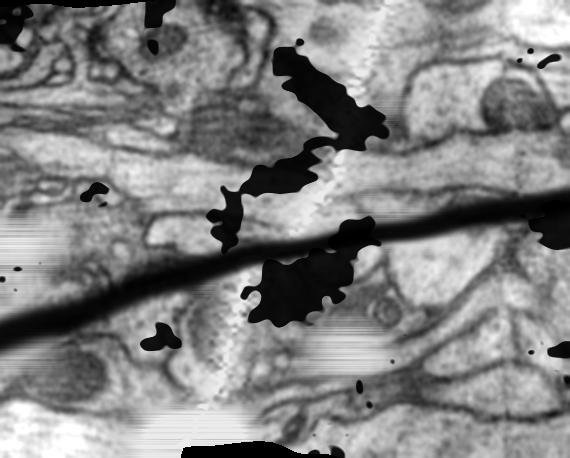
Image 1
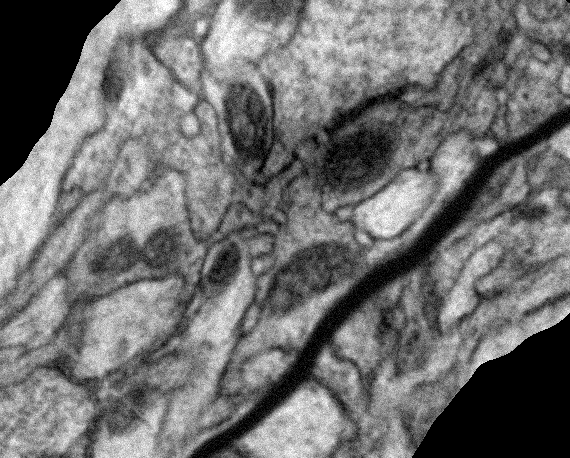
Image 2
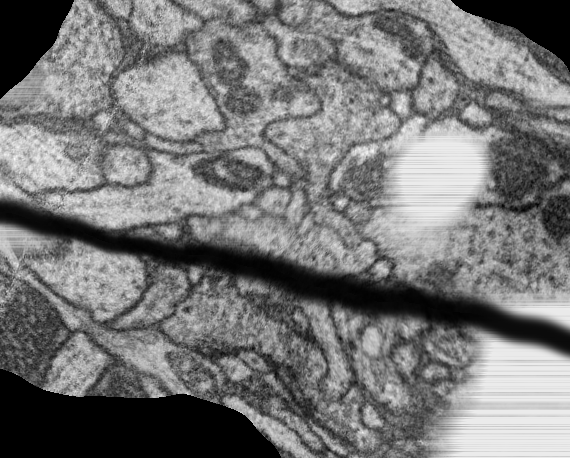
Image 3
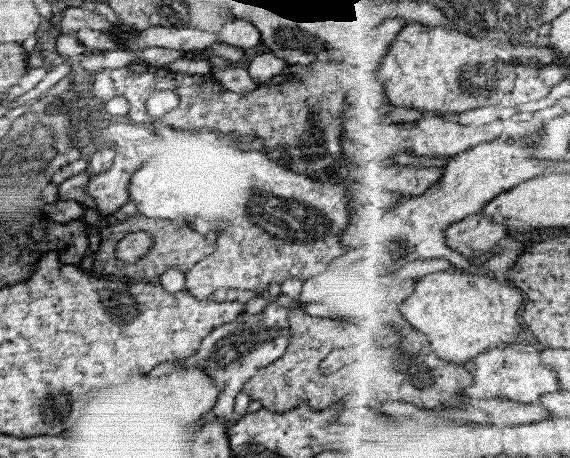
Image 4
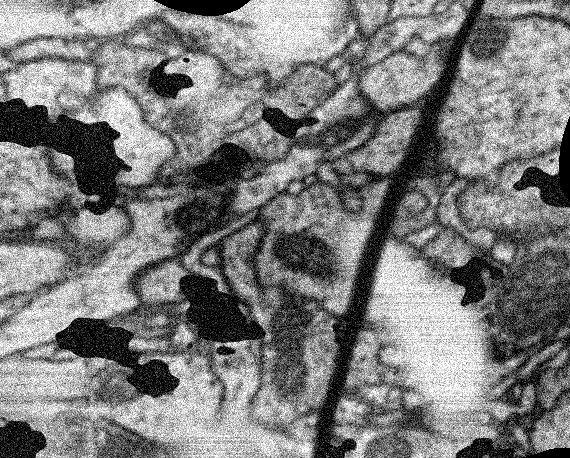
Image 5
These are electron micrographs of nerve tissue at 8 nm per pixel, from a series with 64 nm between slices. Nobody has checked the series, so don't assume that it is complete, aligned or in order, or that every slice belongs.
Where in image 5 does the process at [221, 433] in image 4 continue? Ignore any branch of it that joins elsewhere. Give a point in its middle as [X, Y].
[371, 14]

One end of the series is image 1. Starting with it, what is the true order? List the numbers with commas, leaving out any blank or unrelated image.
1, 2, 3, 4, 5

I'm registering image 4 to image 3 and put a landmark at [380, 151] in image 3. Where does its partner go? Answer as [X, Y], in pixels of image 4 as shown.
[251, 362]

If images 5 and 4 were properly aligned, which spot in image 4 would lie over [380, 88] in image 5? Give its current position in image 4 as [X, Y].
[203, 382]

